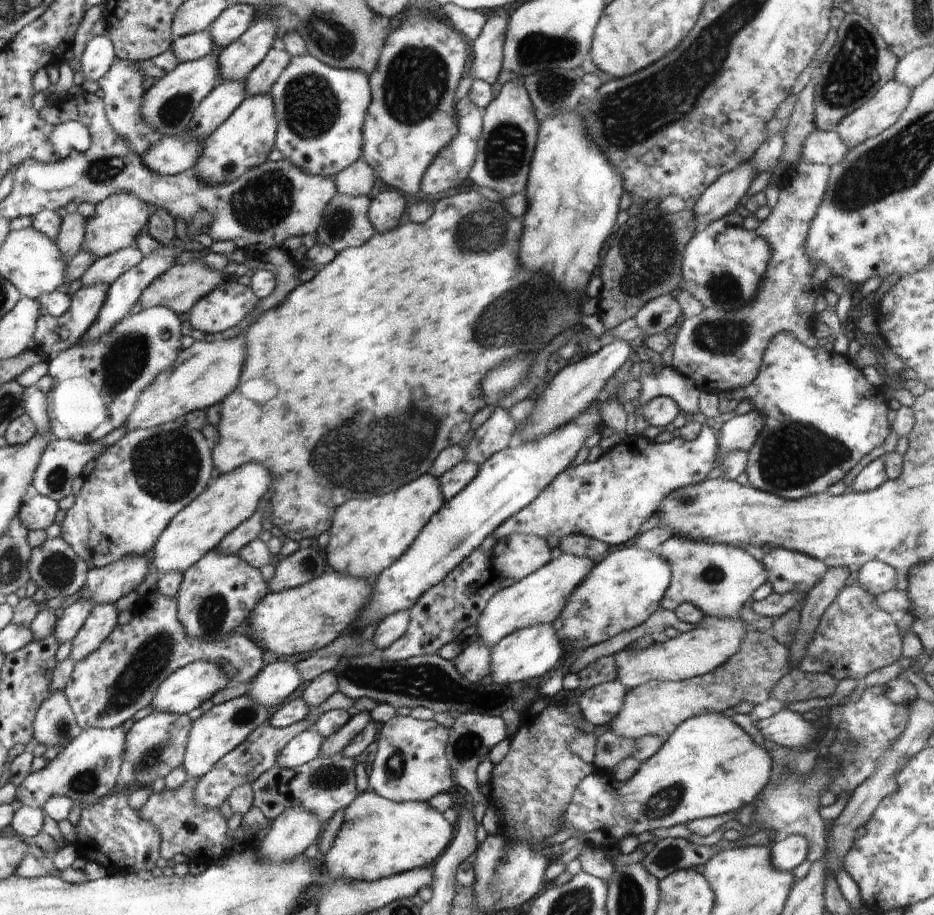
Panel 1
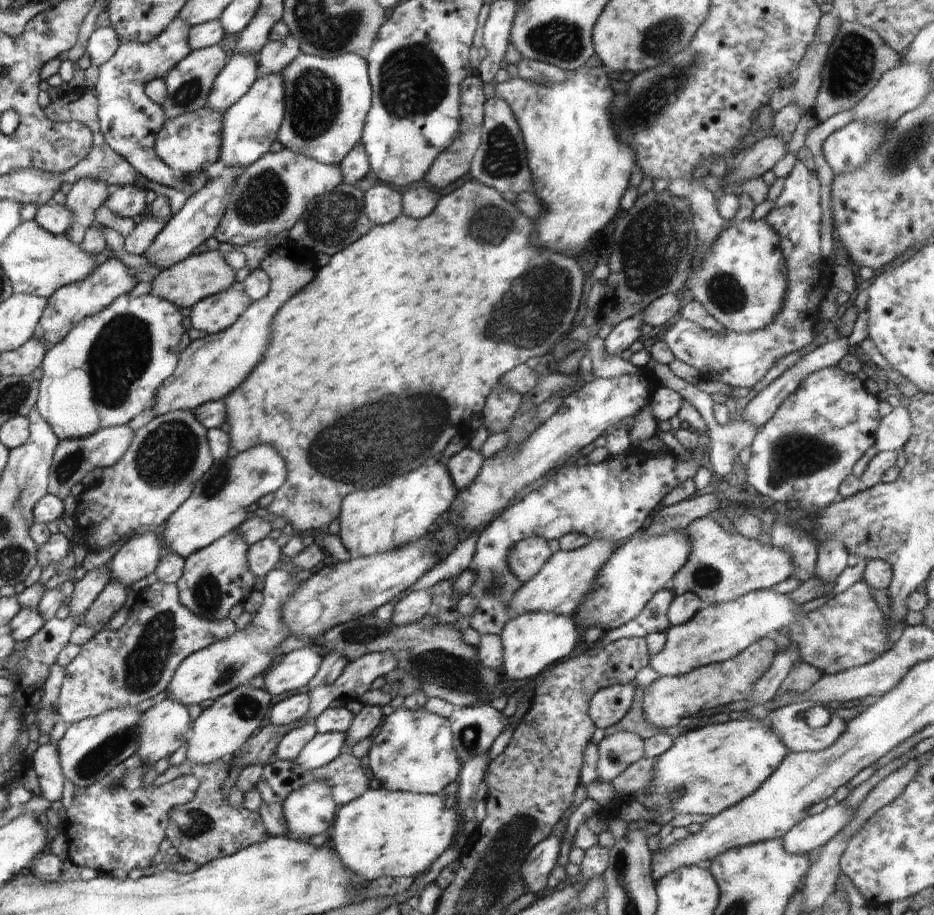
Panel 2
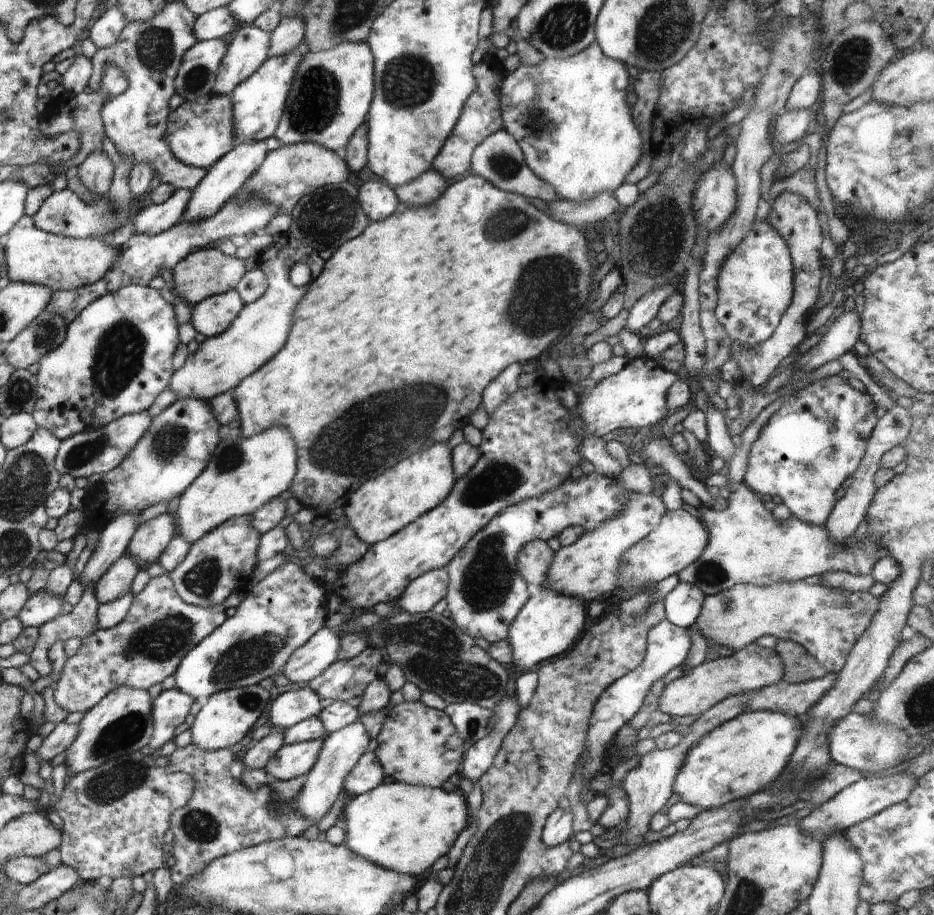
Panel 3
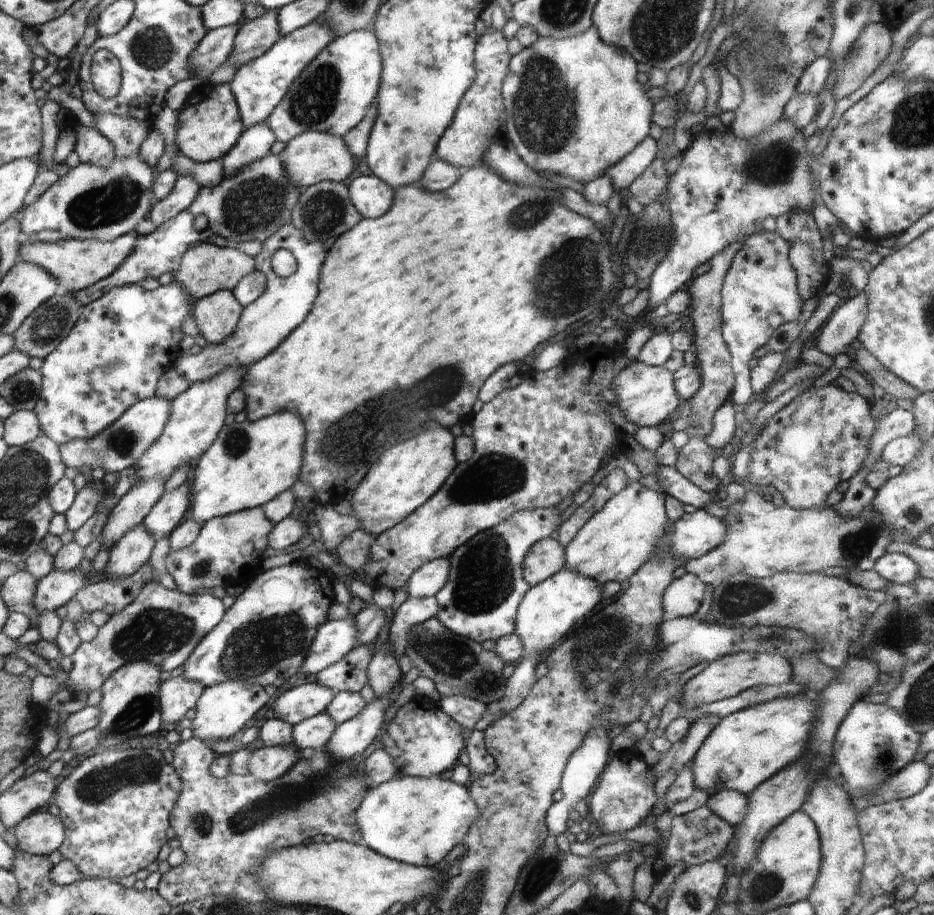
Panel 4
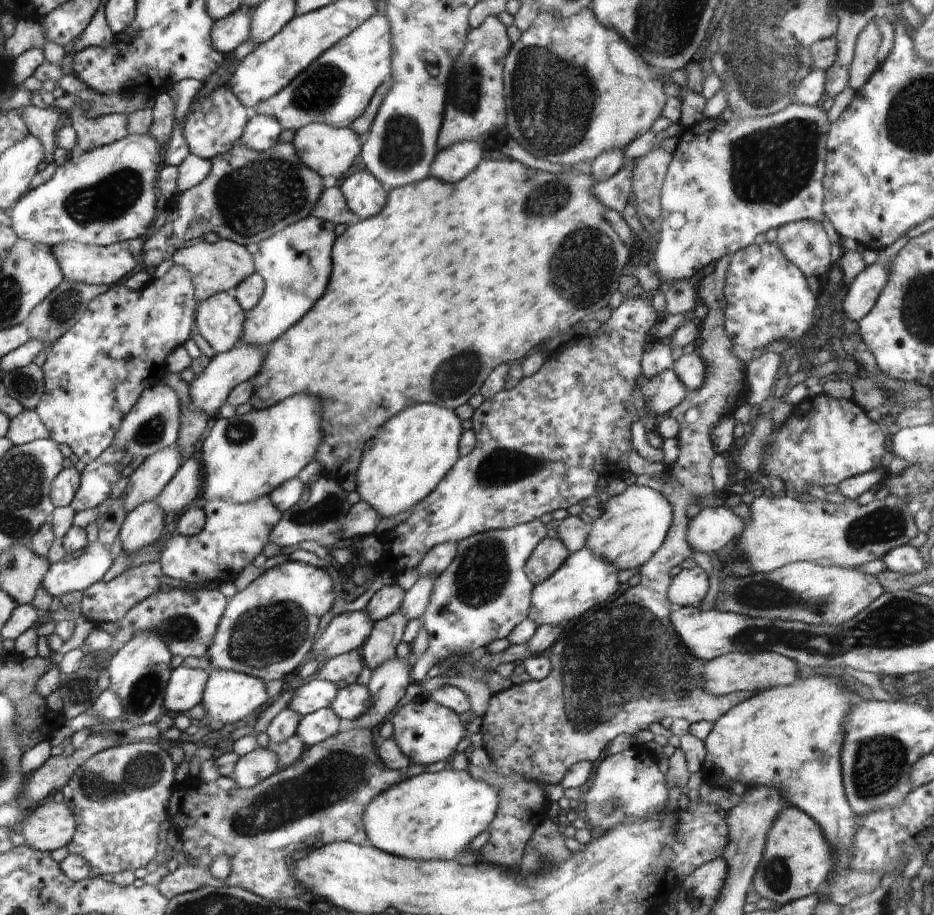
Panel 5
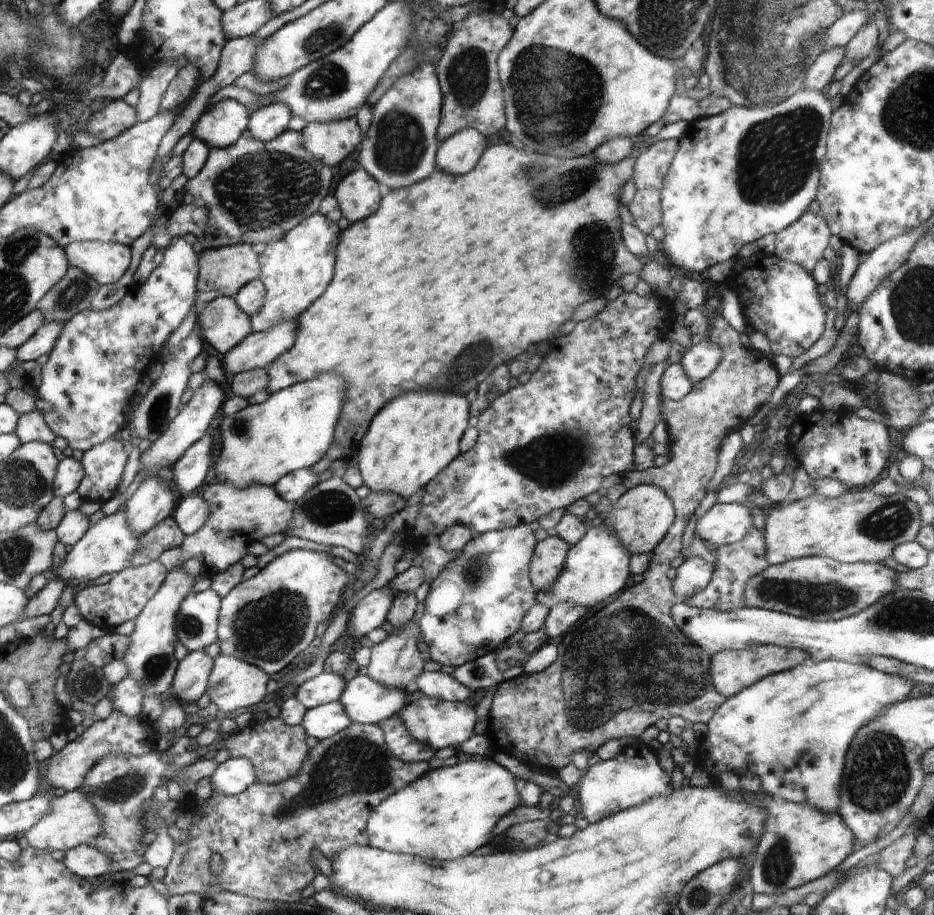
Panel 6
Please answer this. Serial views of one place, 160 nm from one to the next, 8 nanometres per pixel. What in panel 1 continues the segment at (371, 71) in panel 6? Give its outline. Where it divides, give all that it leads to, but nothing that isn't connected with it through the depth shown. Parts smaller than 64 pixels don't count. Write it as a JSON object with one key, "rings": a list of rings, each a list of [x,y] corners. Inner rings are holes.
{"rings":[[[304,54],[291,58],[269,96],[277,117],[275,148],[299,170],[335,178],[362,158],[363,125],[372,99],[368,75],[330,67]]]}

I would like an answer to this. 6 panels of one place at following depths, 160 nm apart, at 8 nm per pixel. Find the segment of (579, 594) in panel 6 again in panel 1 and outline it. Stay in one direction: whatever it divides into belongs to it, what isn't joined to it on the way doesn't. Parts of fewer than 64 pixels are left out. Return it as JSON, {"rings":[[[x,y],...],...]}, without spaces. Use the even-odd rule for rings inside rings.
{"rings":[[[535,625],[505,636],[491,648],[491,665],[488,677],[491,682],[508,684],[528,682],[532,678],[551,674],[564,660],[566,651],[550,625]]]}

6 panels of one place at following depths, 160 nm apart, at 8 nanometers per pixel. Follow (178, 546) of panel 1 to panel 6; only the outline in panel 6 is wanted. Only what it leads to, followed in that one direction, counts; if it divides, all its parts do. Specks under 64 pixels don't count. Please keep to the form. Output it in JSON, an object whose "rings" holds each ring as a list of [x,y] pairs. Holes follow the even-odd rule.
{"rings":[[[332,374],[320,375],[311,381],[302,381],[291,387],[269,394],[262,403],[248,405],[234,413],[224,415],[219,425],[220,454],[212,467],[210,480],[224,483],[235,489],[245,489],[253,484],[274,486],[280,478],[296,469],[310,469],[328,452],[334,440],[335,426],[344,400],[344,380]]]}

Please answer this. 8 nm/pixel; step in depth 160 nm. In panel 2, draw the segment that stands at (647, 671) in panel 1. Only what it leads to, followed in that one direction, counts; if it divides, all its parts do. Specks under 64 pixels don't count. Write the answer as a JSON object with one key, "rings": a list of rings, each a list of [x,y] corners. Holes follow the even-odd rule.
{"rings":[[[865,581],[857,582],[825,604],[802,616],[788,594],[770,589],[748,592],[736,600],[705,605],[687,624],[671,625],[666,632],[666,645],[649,666],[662,676],[683,676],[698,666],[730,660],[767,637],[770,632],[789,629],[791,642],[798,644],[800,660],[823,674],[836,674],[873,662],[895,646],[899,635],[888,636],[883,613],[872,598]]]}

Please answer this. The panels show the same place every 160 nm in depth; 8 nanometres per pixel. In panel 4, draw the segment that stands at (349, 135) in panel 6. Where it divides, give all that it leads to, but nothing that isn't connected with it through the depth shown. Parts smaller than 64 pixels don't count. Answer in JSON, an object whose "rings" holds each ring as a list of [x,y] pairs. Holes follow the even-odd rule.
{"rings":[[[314,130],[302,132],[290,139],[279,156],[284,162],[284,170],[288,172],[290,182],[303,190],[322,180],[342,182],[350,176],[357,165],[354,154],[348,150],[342,136]]]}

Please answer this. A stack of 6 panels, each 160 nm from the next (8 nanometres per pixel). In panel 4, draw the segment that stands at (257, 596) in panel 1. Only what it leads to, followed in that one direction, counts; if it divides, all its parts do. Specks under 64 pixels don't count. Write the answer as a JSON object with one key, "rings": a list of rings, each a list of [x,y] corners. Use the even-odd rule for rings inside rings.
{"rings":[[[263,506],[208,520],[191,546],[182,550],[170,548],[166,557],[166,572],[183,594],[196,594],[194,591],[199,588],[236,587],[233,584],[235,580],[240,580],[242,576],[251,579],[259,571],[259,563],[273,528],[274,524],[266,518]]]}

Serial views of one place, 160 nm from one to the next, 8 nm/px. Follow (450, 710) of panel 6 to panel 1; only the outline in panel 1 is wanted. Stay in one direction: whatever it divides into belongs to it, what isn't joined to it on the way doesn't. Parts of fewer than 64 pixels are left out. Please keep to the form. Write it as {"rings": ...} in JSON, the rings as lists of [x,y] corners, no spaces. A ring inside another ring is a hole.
{"rings":[[[395,715],[383,723],[378,733],[378,749],[371,763],[369,787],[385,799],[396,802],[427,802],[454,786],[453,770],[445,755],[449,730],[436,721],[415,719],[411,715]]]}

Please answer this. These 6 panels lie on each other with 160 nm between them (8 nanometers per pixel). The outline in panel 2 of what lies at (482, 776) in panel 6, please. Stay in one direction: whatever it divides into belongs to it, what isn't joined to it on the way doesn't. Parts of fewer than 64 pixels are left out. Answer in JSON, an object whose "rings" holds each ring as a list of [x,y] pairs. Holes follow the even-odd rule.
{"rings":[[[372,788],[353,802],[340,806],[334,820],[332,842],[346,868],[362,880],[380,876],[404,878],[423,875],[450,846],[461,828],[456,808],[447,808],[436,794]]]}

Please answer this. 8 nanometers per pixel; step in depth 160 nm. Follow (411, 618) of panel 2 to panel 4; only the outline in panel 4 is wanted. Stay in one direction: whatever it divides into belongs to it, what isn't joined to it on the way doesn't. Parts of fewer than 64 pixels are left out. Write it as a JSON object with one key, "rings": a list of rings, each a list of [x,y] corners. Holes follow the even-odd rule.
{"rings":[[[436,558],[422,564],[408,580],[407,590],[412,598],[435,597],[446,584],[449,574],[449,558]]]}

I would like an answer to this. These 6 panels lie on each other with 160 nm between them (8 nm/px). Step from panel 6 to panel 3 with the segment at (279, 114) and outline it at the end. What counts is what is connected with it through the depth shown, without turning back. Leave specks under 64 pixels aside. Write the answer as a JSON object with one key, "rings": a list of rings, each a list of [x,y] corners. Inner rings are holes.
{"rings":[[[254,140],[253,142],[236,144],[232,148],[232,151],[228,152],[219,163],[208,169],[207,177],[192,192],[192,198],[190,198],[190,202],[188,202],[186,212],[184,212],[182,218],[190,220],[190,222],[198,222],[202,218],[214,216],[224,206],[224,202],[232,200],[234,194],[239,192],[242,186],[254,176],[256,170],[263,165],[268,152],[265,140]]]}

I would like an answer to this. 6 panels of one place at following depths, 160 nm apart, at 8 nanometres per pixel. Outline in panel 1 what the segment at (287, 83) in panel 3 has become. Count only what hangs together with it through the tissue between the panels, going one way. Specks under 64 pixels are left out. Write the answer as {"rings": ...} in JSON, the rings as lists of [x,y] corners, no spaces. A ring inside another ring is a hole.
{"rings":[[[246,97],[232,115],[203,141],[202,155],[194,167],[196,177],[212,187],[235,182],[248,170],[267,162],[270,152],[275,149],[276,134],[277,117],[271,97]]]}

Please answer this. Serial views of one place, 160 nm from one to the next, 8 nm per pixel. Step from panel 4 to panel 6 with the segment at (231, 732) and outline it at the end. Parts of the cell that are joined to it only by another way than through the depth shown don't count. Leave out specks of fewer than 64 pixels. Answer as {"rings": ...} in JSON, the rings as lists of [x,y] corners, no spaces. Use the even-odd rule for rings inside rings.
{"rings":[[[219,654],[214,660],[211,670],[210,686],[207,687],[207,694],[216,706],[226,714],[232,714],[236,710],[244,710],[248,707],[256,707],[271,700],[266,692],[266,684],[270,677],[257,666],[248,664],[246,661]]]}

